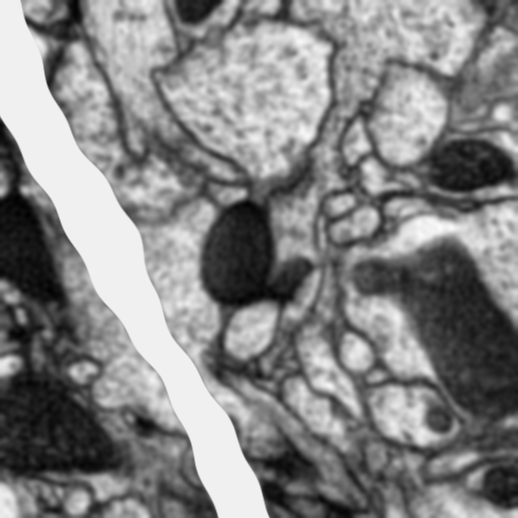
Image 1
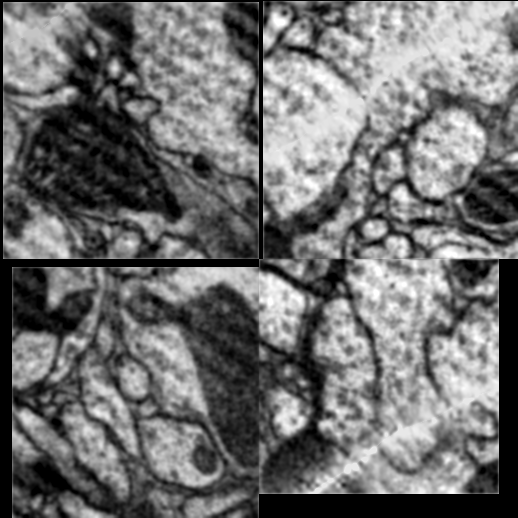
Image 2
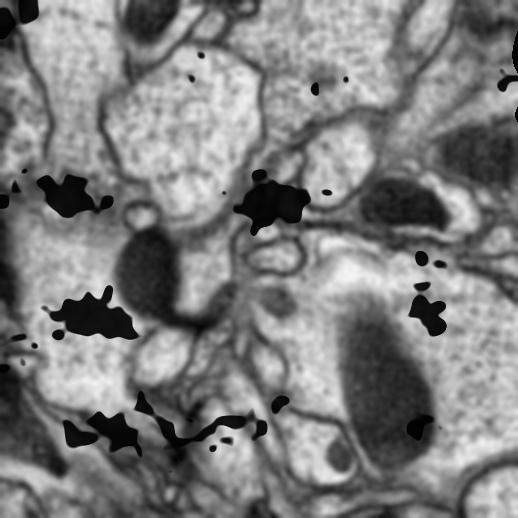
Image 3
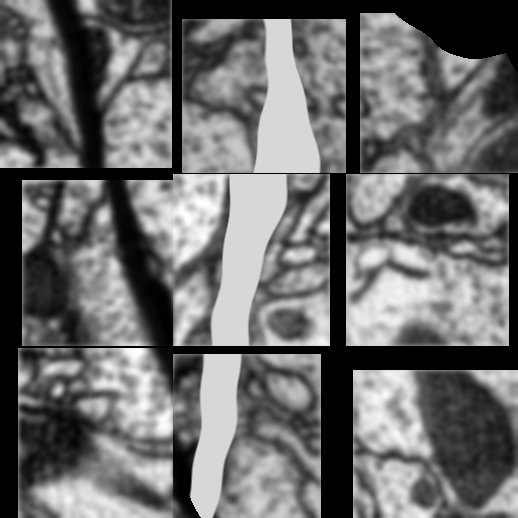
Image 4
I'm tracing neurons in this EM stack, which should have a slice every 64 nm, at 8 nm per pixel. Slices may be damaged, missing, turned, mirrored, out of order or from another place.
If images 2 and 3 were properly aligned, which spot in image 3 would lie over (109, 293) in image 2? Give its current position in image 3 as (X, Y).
(248, 288)

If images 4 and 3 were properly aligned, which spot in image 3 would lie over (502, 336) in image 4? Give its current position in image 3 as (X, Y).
(441, 342)

